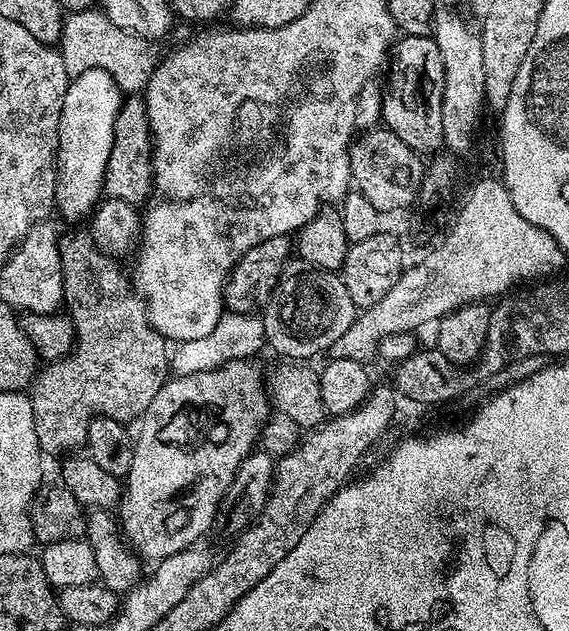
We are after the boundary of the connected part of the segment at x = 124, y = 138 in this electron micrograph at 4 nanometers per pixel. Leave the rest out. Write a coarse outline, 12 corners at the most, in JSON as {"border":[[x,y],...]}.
{"border":[[139,95],[114,122],[104,190],[136,206],[153,195],[152,131]]}

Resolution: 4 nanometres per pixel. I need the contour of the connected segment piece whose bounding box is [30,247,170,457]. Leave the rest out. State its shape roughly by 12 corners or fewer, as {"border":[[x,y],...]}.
{"border":[[89,248],[63,253],[67,356],[30,385],[45,457],[147,413],[169,345]]}

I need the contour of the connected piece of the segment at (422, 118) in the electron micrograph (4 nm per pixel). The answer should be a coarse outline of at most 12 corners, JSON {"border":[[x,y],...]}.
{"border":[[431,35],[397,39],[382,124],[419,154],[445,147],[444,62]]}

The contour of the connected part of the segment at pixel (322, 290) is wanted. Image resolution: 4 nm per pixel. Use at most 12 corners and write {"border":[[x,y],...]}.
{"border":[[289,262],[262,312],[267,347],[308,362],[358,315],[343,275]]}

